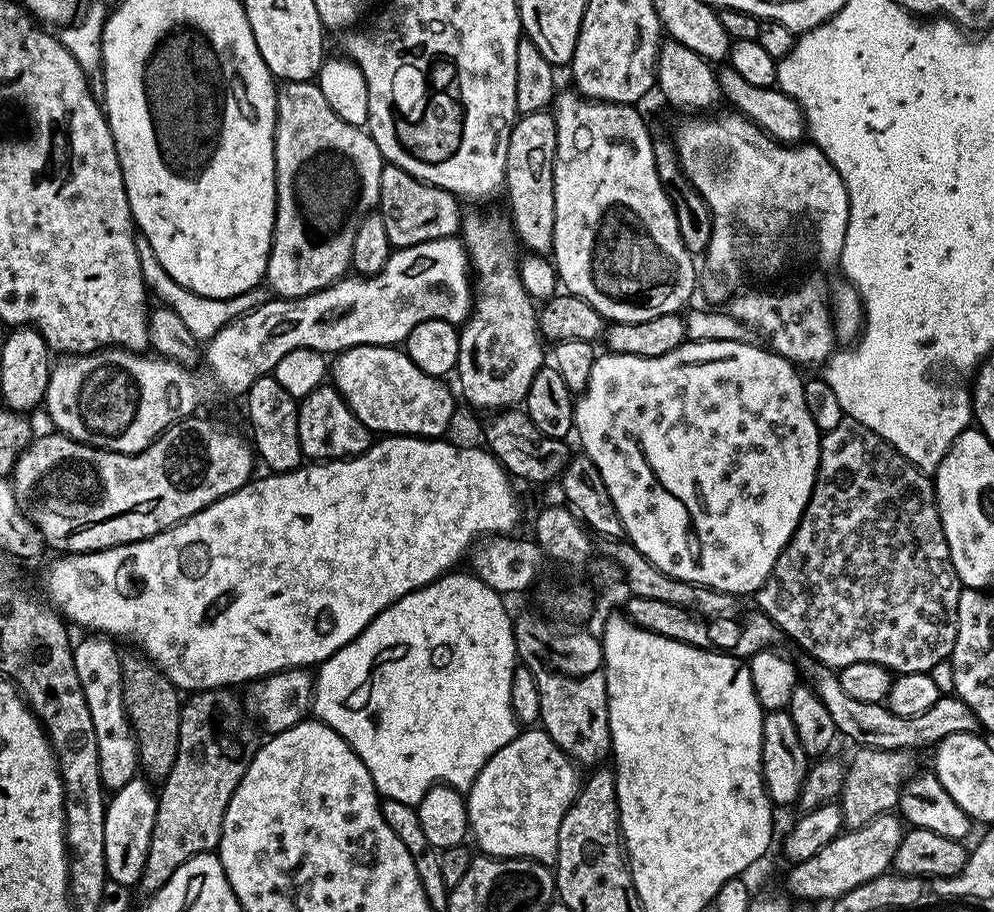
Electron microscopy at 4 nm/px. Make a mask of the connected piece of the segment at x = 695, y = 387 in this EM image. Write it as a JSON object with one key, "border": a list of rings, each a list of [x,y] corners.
{"border":[[[693,340],[679,344],[670,350],[670,354],[654,358],[642,358],[634,354],[623,356],[605,351],[597,355],[594,370],[590,370],[590,378],[584,384],[584,391],[575,397],[573,410],[574,432],[576,436],[580,435],[583,455],[588,456],[594,466],[598,466],[598,474],[602,474],[602,482],[606,482],[606,490],[610,490],[614,510],[618,510],[618,518],[622,518],[628,543],[633,544],[651,564],[658,566],[658,570],[682,582],[701,584],[737,598],[743,598],[747,592],[748,595],[755,594],[766,582],[770,570],[774,570],[778,554],[782,554],[790,542],[806,510],[820,461],[822,434],[814,426],[810,410],[806,410],[804,380],[796,373],[799,372],[797,365],[782,358],[777,352],[764,348],[759,348],[756,342]]]}

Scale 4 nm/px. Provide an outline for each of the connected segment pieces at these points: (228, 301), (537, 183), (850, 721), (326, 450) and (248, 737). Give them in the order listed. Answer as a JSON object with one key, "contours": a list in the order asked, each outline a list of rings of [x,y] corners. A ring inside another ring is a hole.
{"contours":[[[[136,236],[136,249],[140,259],[140,269],[144,275],[144,283],[149,293],[155,299],[157,296],[160,299],[157,301],[163,307],[174,310],[174,314],[178,314],[178,318],[182,318],[182,326],[186,326],[186,330],[190,330],[190,334],[198,342],[212,340],[214,334],[218,334],[218,330],[222,330],[230,321],[236,320],[248,312],[253,312],[255,308],[262,306],[270,299],[269,289],[264,286],[251,288],[248,292],[230,298],[206,298],[202,294],[194,294],[186,286],[174,282],[174,278],[170,278],[170,274],[166,274],[162,262],[158,262],[154,250],[150,250],[150,242],[146,242],[144,236]]],[[[551,111],[526,112],[512,126],[506,150],[504,188],[508,192],[508,208],[512,211],[512,224],[516,227],[515,239],[528,247],[529,253],[547,257],[554,242],[554,160],[556,159],[556,117]]],[[[807,654],[801,655],[801,660],[798,660],[798,672],[801,677],[804,676],[806,679],[807,687],[813,688],[815,692],[818,694],[818,698],[822,698],[822,704],[826,706],[826,710],[830,710],[830,718],[834,718],[834,726],[836,727],[837,733],[841,737],[844,736],[848,740],[853,740],[853,745],[862,747],[862,748],[877,748],[878,750],[890,750],[891,752],[902,752],[905,750],[917,750],[916,748],[924,748],[929,744],[929,746],[935,746],[940,743],[940,740],[942,738],[946,738],[950,734],[962,734],[963,732],[976,732],[978,728],[978,721],[976,719],[976,715],[973,714],[969,710],[969,708],[966,706],[966,702],[962,702],[959,698],[959,696],[955,694],[941,694],[941,696],[938,698],[938,702],[934,702],[934,706],[930,706],[930,710],[926,710],[922,714],[918,714],[917,716],[899,716],[898,714],[894,714],[887,706],[884,704],[875,704],[874,702],[858,702],[854,698],[850,698],[850,694],[846,694],[846,690],[842,690],[842,682],[840,681],[839,675],[830,667],[826,666],[822,662],[818,662],[816,659],[814,659],[812,656],[809,656]]],[[[325,382],[299,401],[298,438],[305,457],[312,462],[360,456],[374,442],[373,433],[354,415],[340,392]]],[[[208,688],[204,692],[191,693],[183,701],[180,709],[178,754],[174,758],[170,774],[158,788],[154,834],[150,834],[150,850],[146,854],[146,866],[142,870],[142,878],[138,885],[139,891],[144,891],[144,894],[157,892],[159,888],[166,886],[166,882],[170,882],[170,874],[174,874],[174,870],[178,870],[182,862],[203,852],[215,853],[220,847],[226,806],[234,790],[238,790],[238,782],[242,782],[252,761],[252,755],[258,747],[257,725],[242,707],[241,697],[239,700],[234,693],[235,691],[227,688]]]]}

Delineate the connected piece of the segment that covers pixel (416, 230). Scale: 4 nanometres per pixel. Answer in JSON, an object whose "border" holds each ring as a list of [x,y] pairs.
{"border":[[[385,163],[382,170],[382,182],[378,186],[378,198],[380,199],[378,214],[386,226],[386,238],[390,238],[393,249],[418,246],[422,242],[434,242],[447,236],[455,237],[460,231],[462,223],[461,201],[444,188],[427,184],[425,180],[419,180],[417,176],[402,170],[396,164]]]}

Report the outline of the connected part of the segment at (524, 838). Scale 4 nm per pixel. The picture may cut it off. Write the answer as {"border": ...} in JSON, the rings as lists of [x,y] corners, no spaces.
{"border":[[[525,727],[488,759],[471,788],[467,789],[468,827],[471,839],[476,839],[480,847],[477,849],[485,856],[497,856],[503,860],[536,860],[551,865],[558,850],[558,826],[562,826],[566,810],[576,801],[582,783],[582,776],[576,771],[577,765],[557,746],[554,738],[544,732],[543,727]]]}

